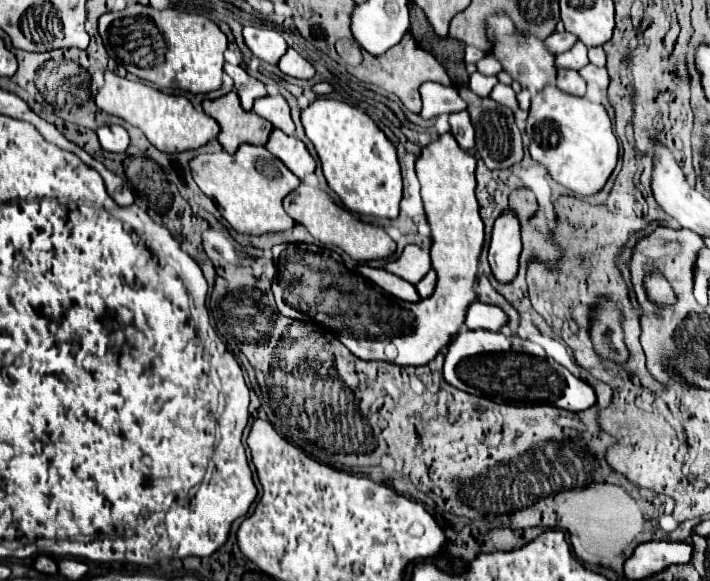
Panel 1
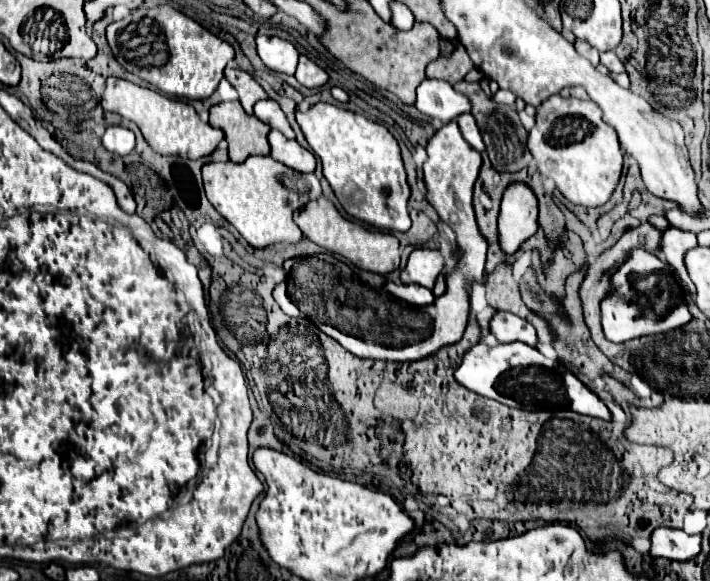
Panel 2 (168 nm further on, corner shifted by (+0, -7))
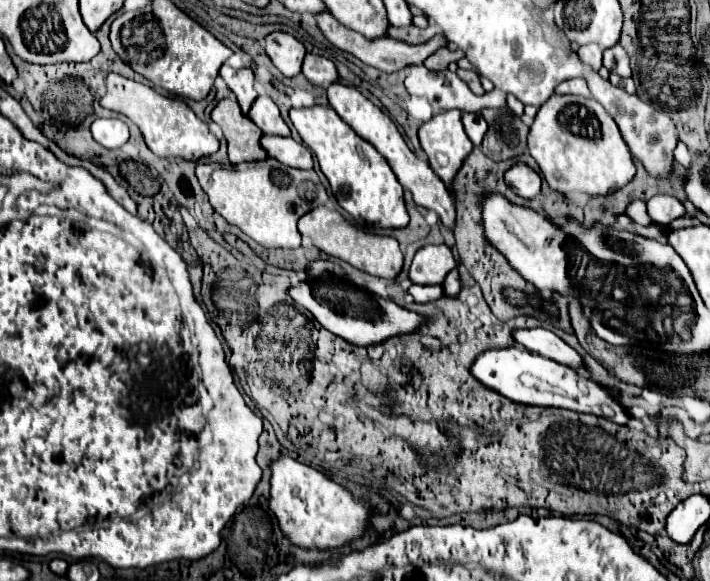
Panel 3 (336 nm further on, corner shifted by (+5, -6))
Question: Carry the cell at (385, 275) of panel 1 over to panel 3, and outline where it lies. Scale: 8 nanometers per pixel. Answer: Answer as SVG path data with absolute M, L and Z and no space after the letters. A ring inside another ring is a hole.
M412 285L412 287L408 289L408 293L414 297L416 303L436 301L436 299L440 299L440 297L444 295L440 285Z

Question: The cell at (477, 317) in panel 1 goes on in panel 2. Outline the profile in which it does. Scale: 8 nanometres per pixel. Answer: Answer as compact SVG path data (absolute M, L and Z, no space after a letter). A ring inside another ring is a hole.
M499 310L491 320L491 332L499 338L499 342L525 342L525 344L537 348L535 328L527 320L515 316L511 312Z

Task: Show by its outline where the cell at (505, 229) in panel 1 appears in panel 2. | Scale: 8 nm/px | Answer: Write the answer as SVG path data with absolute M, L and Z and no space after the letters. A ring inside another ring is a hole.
M513 182L505 190L499 214L499 244L505 254L513 254L539 228L537 196L525 182Z

